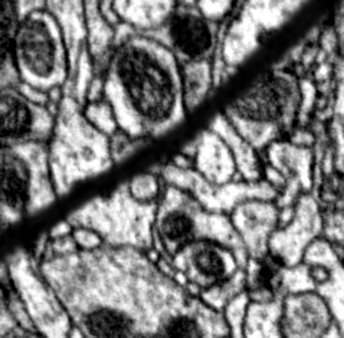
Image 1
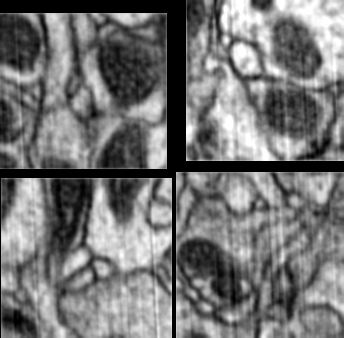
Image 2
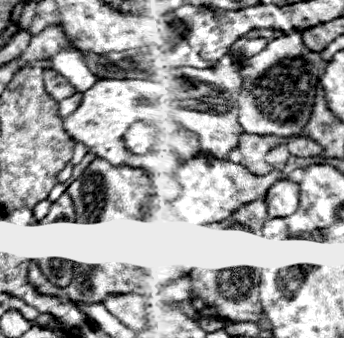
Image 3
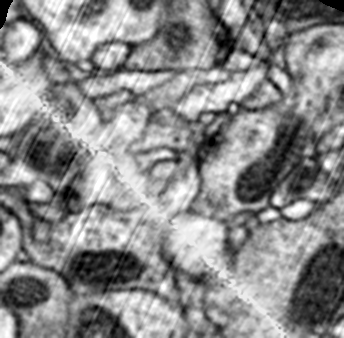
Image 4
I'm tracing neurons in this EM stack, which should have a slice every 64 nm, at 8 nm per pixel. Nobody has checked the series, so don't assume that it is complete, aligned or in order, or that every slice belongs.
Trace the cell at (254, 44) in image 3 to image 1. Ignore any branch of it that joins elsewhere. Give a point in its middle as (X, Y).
(101, 116)

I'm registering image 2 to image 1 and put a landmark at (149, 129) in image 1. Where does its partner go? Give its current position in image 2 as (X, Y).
(121, 113)

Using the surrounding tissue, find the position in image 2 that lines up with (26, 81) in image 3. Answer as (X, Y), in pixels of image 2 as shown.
(70, 311)

